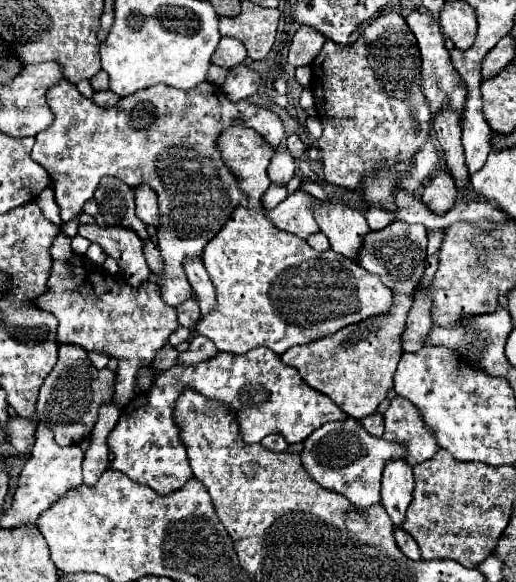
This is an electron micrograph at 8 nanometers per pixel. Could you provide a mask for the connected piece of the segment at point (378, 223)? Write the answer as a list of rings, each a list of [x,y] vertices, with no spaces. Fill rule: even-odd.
[[[370,207],[366,213],[366,221],[372,231],[380,231],[392,223],[392,215],[388,215],[388,211],[384,211],[382,207]]]

